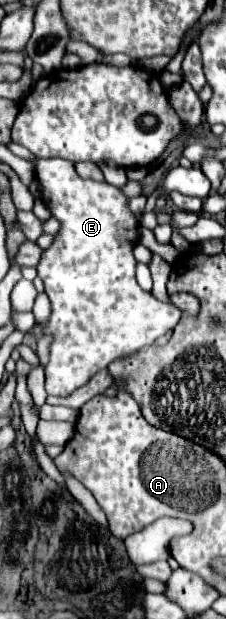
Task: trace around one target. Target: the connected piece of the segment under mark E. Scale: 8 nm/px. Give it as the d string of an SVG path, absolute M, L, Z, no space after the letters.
M62 158L38 160L36 178L42 186L44 204L50 208L52 216L62 222L62 228L54 244L42 254L37 266L37 275L42 279L44 291L52 305L52 316L44 328L34 330L34 336L50 334L54 338L50 346L50 362L46 366L46 392L52 396L70 396L112 360L132 354L142 346L154 344L156 338L164 336L178 324L182 312L172 304L156 300L150 292L138 286L136 260L132 254L138 240L138 222L126 208L128 198L120 192L120 188L106 182L80 178L74 164Z

